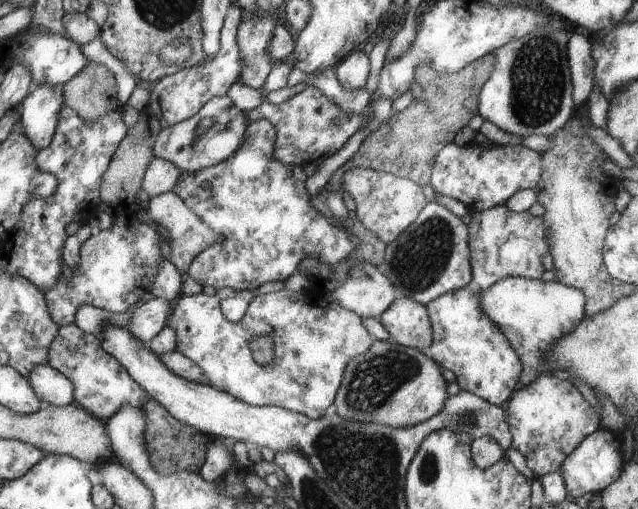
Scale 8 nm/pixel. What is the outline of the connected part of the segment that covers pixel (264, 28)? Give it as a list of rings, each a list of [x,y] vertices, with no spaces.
[[[254,13],[245,15],[237,30],[237,43],[243,62],[243,71],[238,80],[259,91],[262,91],[274,66],[267,50],[277,26],[276,17],[271,13]]]

